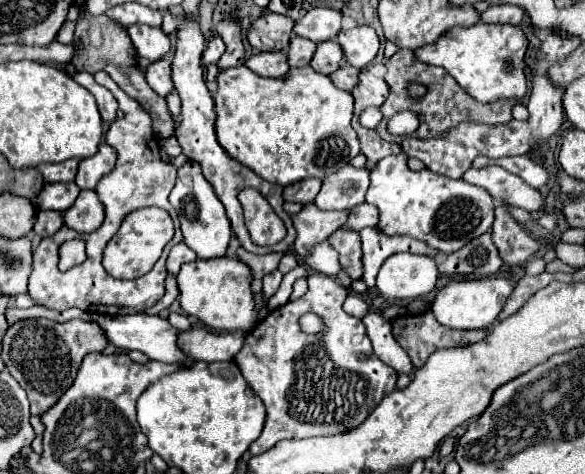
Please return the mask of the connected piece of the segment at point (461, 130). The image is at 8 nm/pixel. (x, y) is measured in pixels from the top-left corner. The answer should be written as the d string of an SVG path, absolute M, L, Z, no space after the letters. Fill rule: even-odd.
M535 66L533 68L533 78L531 78L531 94L529 94L529 122L507 122L507 124L497 124L497 126L487 126L487 124L459 124L451 132L447 132L443 138L405 138L401 142L401 150L405 156L419 158L427 168L431 168L437 174L449 176L449 178L461 178L465 170L471 168L471 162L477 156L487 156L487 158L503 158L503 156L521 156L529 154L537 148L537 144L547 142L551 134L555 134L563 122L563 104L561 96L563 90L555 86L545 68Z

